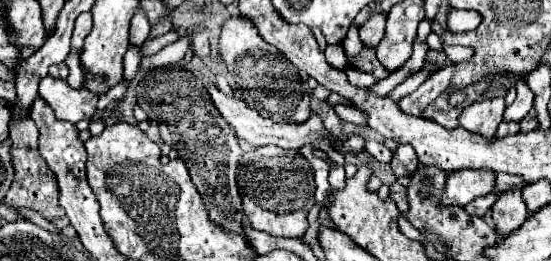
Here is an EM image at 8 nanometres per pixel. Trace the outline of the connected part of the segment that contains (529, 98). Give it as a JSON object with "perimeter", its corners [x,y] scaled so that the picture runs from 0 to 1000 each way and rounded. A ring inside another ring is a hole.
{"perimeter":[[[938,314],[935,337],[938,337],[938,375],[924,414],[917,414],[917,437],[913,437],[917,467],[927,467],[927,460],[946,467],[960,437],[960,421],[967,414],[967,375],[971,368],[964,360],[960,330],[953,314]]]}

